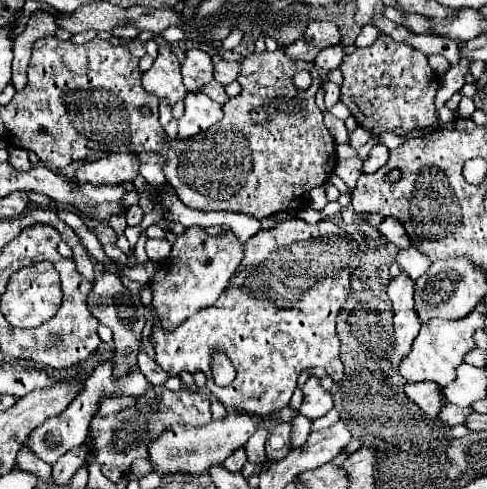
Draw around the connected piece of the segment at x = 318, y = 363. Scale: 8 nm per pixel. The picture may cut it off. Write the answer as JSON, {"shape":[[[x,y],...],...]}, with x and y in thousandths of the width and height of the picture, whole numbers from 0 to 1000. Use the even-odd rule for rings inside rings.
{"shape":[[[591,448],[554,472],[530,472],[505,493],[501,530],[452,611],[435,628],[394,644],[394,685],[390,652],[382,652],[357,677],[337,677],[329,661],[316,656],[308,701],[320,714],[320,742],[349,767],[366,767],[370,759],[415,759],[427,775],[427,796],[448,812],[452,824],[472,836],[493,832],[530,849],[550,849],[587,832],[608,796],[616,763],[637,751],[661,751],[669,767],[694,783],[706,767],[706,746],[694,730],[698,701],[690,689],[690,644],[719,603],[723,571],[747,571],[747,579],[764,579],[764,587],[797,587],[801,575],[797,550],[809,538],[817,505],[801,501],[776,481],[780,476],[764,468],[756,481],[747,481],[752,489],[735,497],[706,468],[678,468],[678,452],[637,460],[620,448]],[[444,706],[464,714],[468,734],[485,751],[485,775],[472,783],[472,791],[444,791],[435,779],[431,722]]]}

